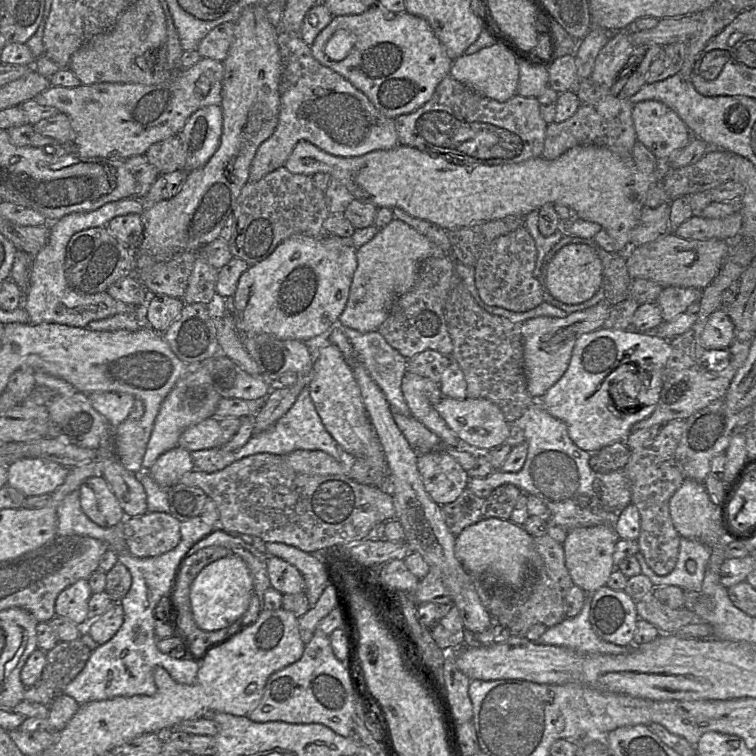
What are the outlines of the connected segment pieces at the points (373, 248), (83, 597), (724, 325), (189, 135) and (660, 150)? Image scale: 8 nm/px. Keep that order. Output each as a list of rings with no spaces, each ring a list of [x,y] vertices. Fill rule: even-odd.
[[[394,218],[368,243],[356,249],[357,268],[338,324],[362,333],[378,331],[395,301],[415,284],[422,262],[435,255],[436,249],[426,236]]]
[[[80,579],[65,588],[55,602],[56,616],[66,617],[81,627],[86,627],[88,619],[88,603],[92,591],[88,579]]]
[[[716,310],[709,317],[700,337],[700,345],[707,350],[724,349],[731,343],[734,326],[724,310]]]
[[[219,105],[195,111],[179,132],[186,152],[183,170],[188,173],[204,166],[217,150],[221,132],[222,112]]]
[[[646,100],[634,104],[632,120],[637,141],[662,162],[686,147],[693,136],[679,115],[659,101]]]

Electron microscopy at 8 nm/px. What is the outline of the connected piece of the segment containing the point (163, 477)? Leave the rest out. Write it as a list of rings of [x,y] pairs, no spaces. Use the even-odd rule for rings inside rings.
[[[177,446],[161,454],[147,473],[159,486],[168,489],[193,469],[191,452]]]

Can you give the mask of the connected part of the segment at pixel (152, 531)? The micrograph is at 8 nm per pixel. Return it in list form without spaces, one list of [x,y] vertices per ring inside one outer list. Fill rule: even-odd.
[[[146,512],[122,522],[129,553],[139,558],[160,556],[181,541],[181,522],[170,513]]]

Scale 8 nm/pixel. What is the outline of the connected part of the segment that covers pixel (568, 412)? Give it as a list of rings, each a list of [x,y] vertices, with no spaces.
[[[602,327],[579,337],[564,375],[541,399],[535,401],[540,401],[549,414],[566,424],[568,435],[576,446],[589,453],[595,453],[615,442],[625,442],[631,427],[654,412],[660,399],[664,370],[670,354],[669,340],[657,334]]]

